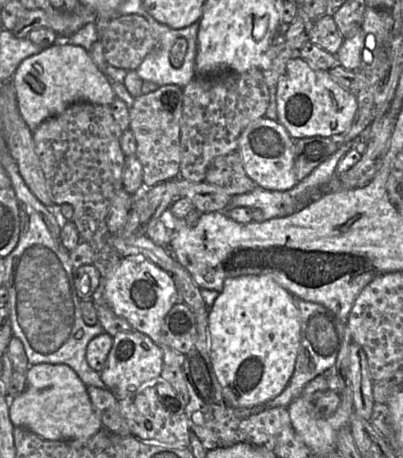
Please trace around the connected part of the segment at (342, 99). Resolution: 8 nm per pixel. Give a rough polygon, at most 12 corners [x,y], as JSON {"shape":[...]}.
{"shape":[[298,55],[278,80],[277,121],[293,140],[338,137],[356,95]]}

